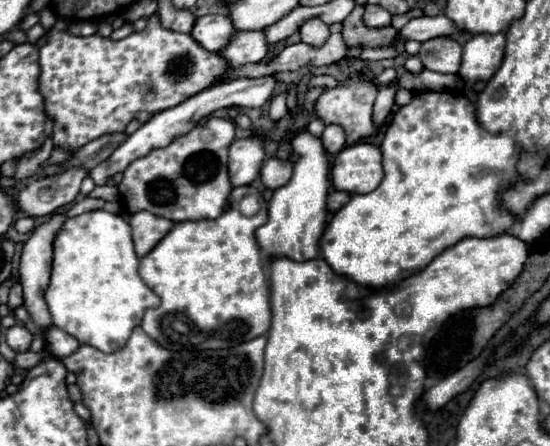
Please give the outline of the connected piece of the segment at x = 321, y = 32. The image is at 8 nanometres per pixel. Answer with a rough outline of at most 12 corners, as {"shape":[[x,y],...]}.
{"shape":[[320,19],[300,29],[302,43],[322,47],[330,35]]}

